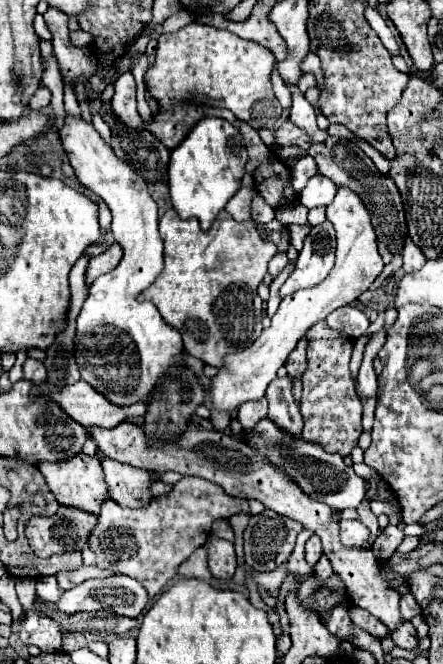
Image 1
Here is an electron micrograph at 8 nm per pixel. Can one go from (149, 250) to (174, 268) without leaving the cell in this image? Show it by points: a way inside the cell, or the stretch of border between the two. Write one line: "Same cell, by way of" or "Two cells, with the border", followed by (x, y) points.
Two cells, with the border (160, 218), (158, 229), (164, 242), (164, 268), (155, 282), (146, 290), (143, 290), (137, 298), (140, 301), (152, 302), (166, 322)

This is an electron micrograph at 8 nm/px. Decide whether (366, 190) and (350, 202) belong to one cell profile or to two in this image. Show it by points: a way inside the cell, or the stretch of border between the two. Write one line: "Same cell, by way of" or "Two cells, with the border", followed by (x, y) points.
Two cells, with the border (338, 189), (342, 187), (348, 188), (361, 198), (371, 215), (371, 222), (375, 229), (377, 240)

